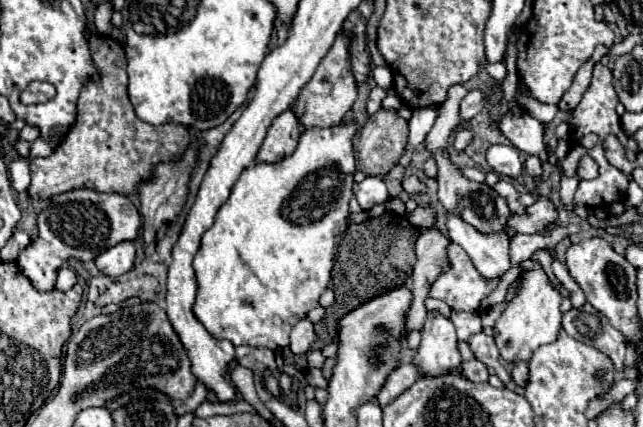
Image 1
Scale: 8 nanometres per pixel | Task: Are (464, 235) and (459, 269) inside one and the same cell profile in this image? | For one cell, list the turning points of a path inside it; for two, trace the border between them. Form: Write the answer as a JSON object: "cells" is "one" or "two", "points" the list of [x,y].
{"cells":"two","points":[[449,241],[459,244],[466,251],[478,272],[484,278],[501,278]]}

